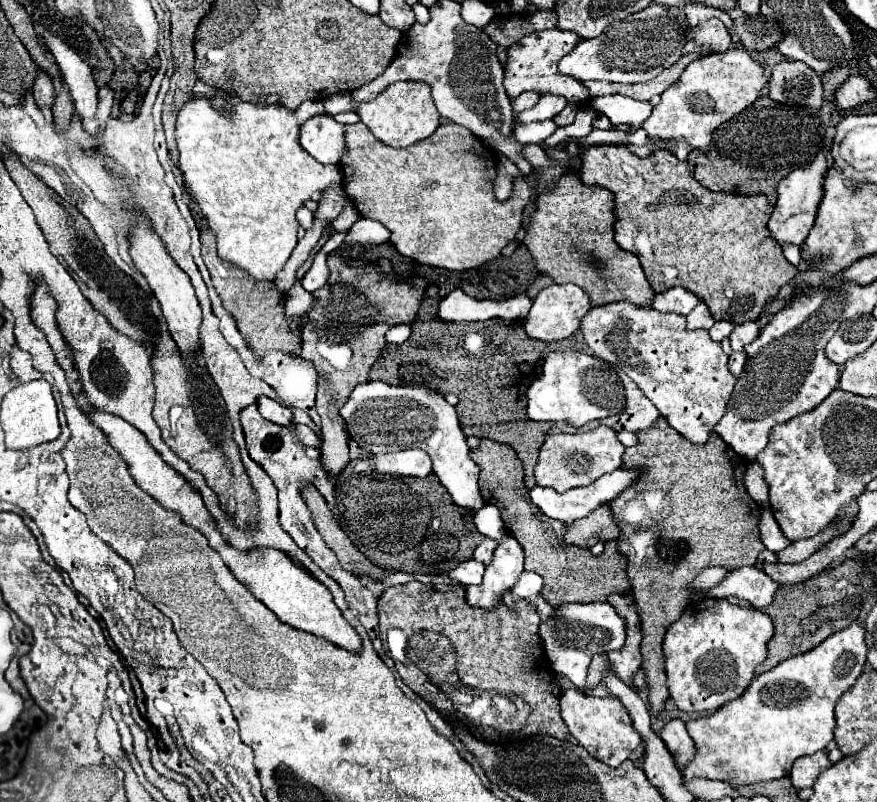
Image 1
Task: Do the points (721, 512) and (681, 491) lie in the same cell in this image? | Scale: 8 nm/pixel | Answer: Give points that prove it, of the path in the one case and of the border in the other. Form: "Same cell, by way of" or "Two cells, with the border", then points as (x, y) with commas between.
Same cell, by way of (696, 513)

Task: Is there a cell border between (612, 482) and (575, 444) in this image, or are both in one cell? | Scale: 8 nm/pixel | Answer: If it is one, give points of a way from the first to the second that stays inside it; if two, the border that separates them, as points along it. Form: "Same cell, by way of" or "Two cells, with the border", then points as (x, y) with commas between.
Two cells, with the border (536, 486), (552, 487), (555, 491), (564, 493), (575, 487), (591, 485), (599, 477), (622, 468)

